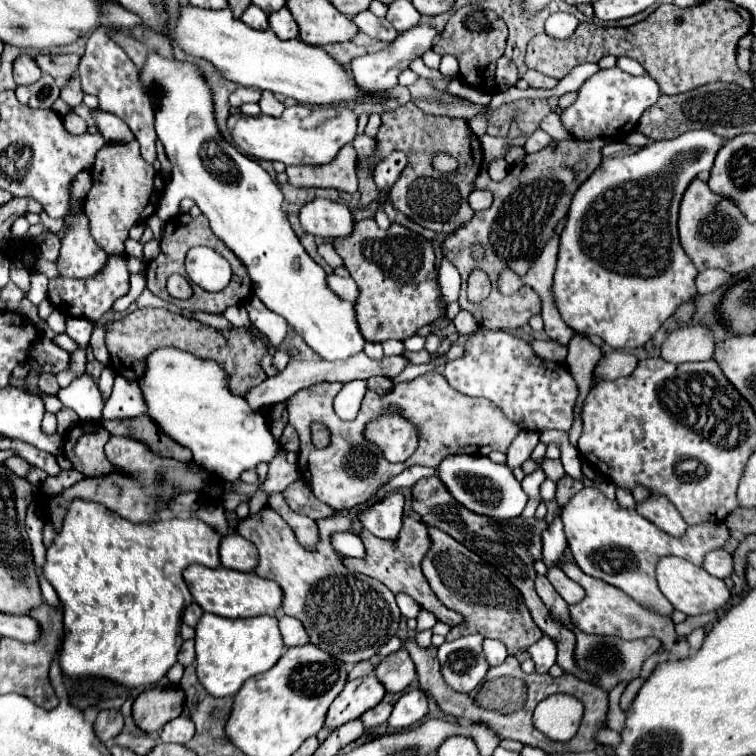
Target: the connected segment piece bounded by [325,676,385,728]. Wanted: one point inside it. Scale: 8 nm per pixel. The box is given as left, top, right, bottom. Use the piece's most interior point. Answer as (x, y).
(359, 695)

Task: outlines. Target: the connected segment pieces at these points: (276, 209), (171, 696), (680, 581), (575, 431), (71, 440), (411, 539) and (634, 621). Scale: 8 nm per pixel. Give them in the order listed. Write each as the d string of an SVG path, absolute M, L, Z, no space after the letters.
M147 54L139 80L147 90L157 92L155 132L173 166L171 182L157 210L159 218L169 220L177 214L183 198L195 200L209 218L215 236L225 240L229 250L245 264L253 280L253 294L269 310L281 314L323 360L347 360L361 352L365 340L355 324L353 304L339 300L329 290L325 270L301 246L283 210L283 194L273 178L221 136L215 122L213 92L201 68L195 62Z
M151 688L133 702L133 718L145 732L157 732L163 724L177 718L183 710L185 692L181 688Z
M667 556L667 558L659 560L657 582L659 582L659 588L661 588L663 596L673 604L673 608L685 612L687 616L719 610L731 598L731 592L729 592L729 588L725 586L723 580L711 576L707 570L703 570L703 568L683 560L683 558L677 558L677 556Z
M575 334L573 340L569 342L569 354L567 354L567 368L571 370L573 378L577 380L579 384L579 400L577 400L577 406L575 406L575 424L573 428L569 430L569 442L573 448L577 448L577 440L581 436L581 418L579 418L579 410L583 406L583 400L587 396L587 392L591 390L593 382L591 382L591 374L597 366L597 362L601 360L603 352L593 346L585 336L579 336Z
M77 422L65 436L65 456L73 462L75 470L85 476L103 476L117 472L107 460L103 446L107 444L107 430L101 422Z
M405 516L399 540L395 540L395 542L379 540L377 536L373 536L367 530L361 534L361 540L365 544L367 556L365 558L345 558L345 562L343 562L343 564L347 564L347 568L351 572L359 572L359 574L365 574L365 576L371 576L371 578L379 580L381 584L385 584L395 594L397 592L409 594L411 598L415 598L419 602L419 606L427 608L429 612L433 612L437 616L437 620L441 620L441 622L445 622L449 626L457 626L457 624L463 622L463 616L459 616L457 612L451 612L449 608L445 608L441 604L441 600L435 596L435 592L431 590L427 578L421 572L421 562L423 562L425 554L431 548L431 538L429 538L429 532L427 532L427 524L423 524L423 522L419 522L419 520L411 518L411 516Z
M563 562L561 568L571 580L575 580L585 590L585 598L581 602L569 606L571 622L579 630L583 630L587 634L599 634L599 636L619 636L623 640L655 636L661 640L663 648L673 658L687 658L689 656L689 642L683 636L677 636L675 624L669 616L659 616L659 614L653 614L653 612L641 608L639 604L635 604L635 600L631 600L627 594L619 592L615 586L603 584L603 580L595 580L593 576L587 576L575 562Z

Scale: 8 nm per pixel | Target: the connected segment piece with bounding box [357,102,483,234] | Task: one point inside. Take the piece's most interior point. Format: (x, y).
(422, 193)

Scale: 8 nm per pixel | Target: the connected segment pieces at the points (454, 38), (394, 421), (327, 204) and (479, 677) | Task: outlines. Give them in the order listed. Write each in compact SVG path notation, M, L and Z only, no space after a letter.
M469 4L459 8L455 14L445 24L443 34L439 36L439 42L435 44L435 52L445 56L451 54L459 62L459 74L463 82L471 88L485 90L485 92L495 92L497 82L495 82L495 60L503 56L505 50L505 40L507 40L507 26L505 22L491 10L485 10L481 6Z
M391 412L367 426L367 440L377 444L385 458L391 462L407 460L417 448L415 426L401 418L397 412Z
M315 198L313 202L307 202L299 212L299 220L305 232L327 240L347 238L355 228L355 220L349 208L343 202L333 202L325 198Z
M469 634L439 646L439 664L445 682L455 690L469 694L475 690L491 668L483 656L483 636Z

